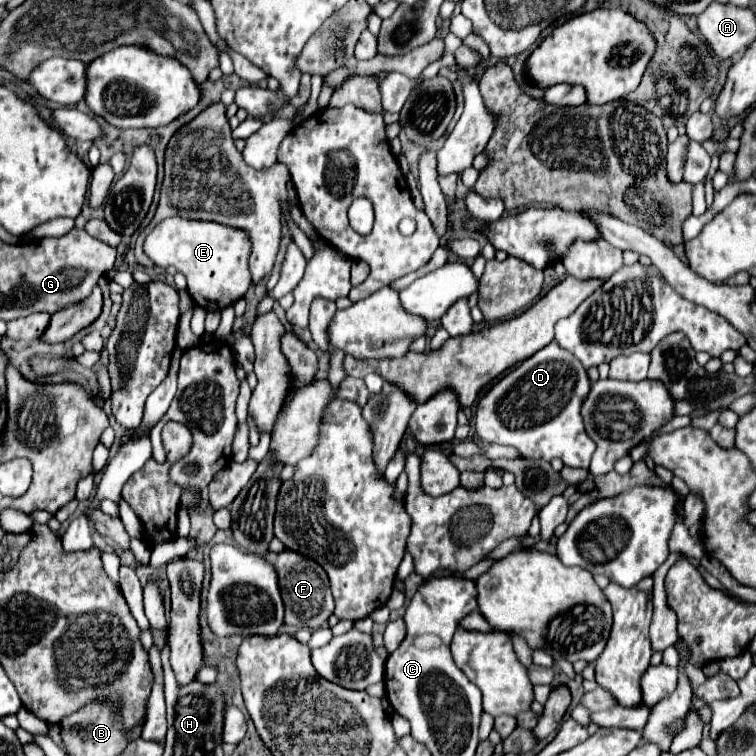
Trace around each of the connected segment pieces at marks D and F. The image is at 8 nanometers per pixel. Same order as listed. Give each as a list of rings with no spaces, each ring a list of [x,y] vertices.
[[[551,341],[481,395],[475,405],[475,431],[487,443],[517,447],[523,459],[559,457],[569,467],[587,469],[595,443],[585,435],[581,405],[589,389],[591,381],[579,359]]]
[[[289,549],[281,553],[267,553],[265,559],[277,567],[279,573],[279,587],[285,603],[285,625],[291,627],[311,627],[319,629],[327,623],[329,615],[333,613],[333,597],[329,591],[327,573],[319,567],[319,563],[311,561],[301,553],[293,553]]]

